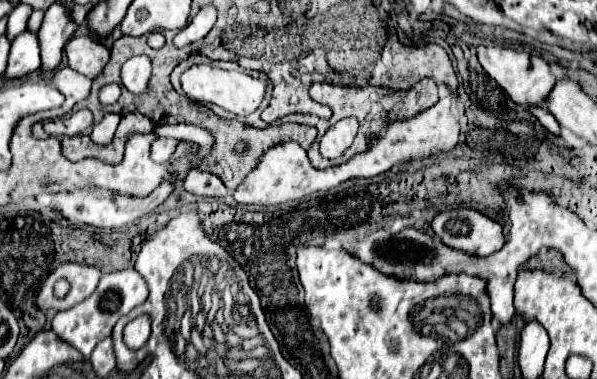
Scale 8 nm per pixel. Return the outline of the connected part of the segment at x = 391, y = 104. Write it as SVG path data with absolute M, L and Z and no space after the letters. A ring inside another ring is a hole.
M424 79L420 83L416 83L412 89L408 91L388 91L386 87L372 87L372 85L366 85L366 87L360 87L360 89L354 89L354 87L336 87L336 85L328 85L328 83L322 83L322 85L312 85L310 87L310 97L320 103L320 105L328 105L332 109L332 119L328 121L322 121L315 115L309 114L290 114L284 117L283 122L295 122L299 124L312 125L318 129L318 139L316 143L308 149L308 157L312 161L312 165L316 169L326 169L330 165L338 165L338 163L344 163L346 159L350 159L354 153L362 153L370 147L370 141L376 139L380 135L380 131L394 119L408 119L412 115L418 115L420 111L426 111L428 107L432 107L434 103L438 103L438 87L432 79ZM344 117L354 117L358 123L360 123L360 129L358 129L358 135L354 139L354 143L348 147L348 151L338 157L338 159L324 159L318 151L318 143L320 143L320 137L334 125L338 123L340 119Z

